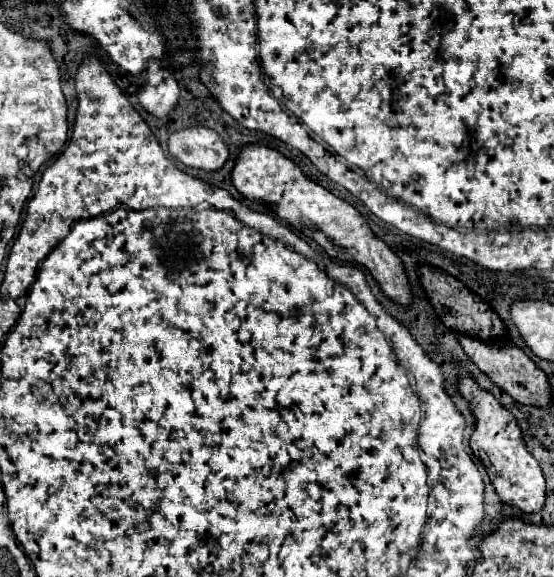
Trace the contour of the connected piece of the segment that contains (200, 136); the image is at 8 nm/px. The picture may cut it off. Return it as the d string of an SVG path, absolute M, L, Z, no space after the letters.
M204 126L174 132L168 140L168 152L184 166L204 172L220 170L230 158L230 150L224 140Z

